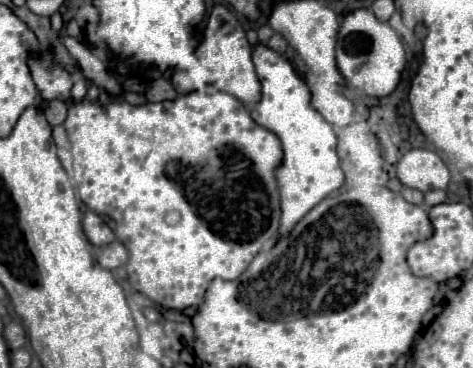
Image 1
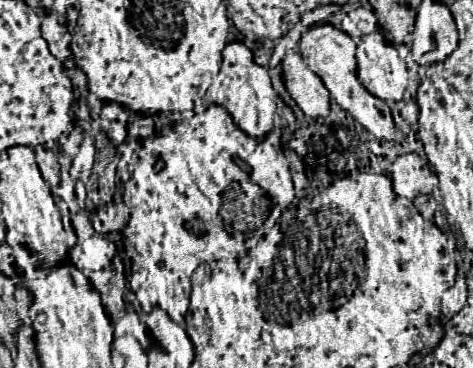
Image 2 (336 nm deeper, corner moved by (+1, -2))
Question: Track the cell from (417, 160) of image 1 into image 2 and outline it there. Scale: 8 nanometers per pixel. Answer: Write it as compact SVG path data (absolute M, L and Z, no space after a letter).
M401 154L391 166L391 182L395 194L415 200L421 194L431 194L437 176L431 166L415 154Z

